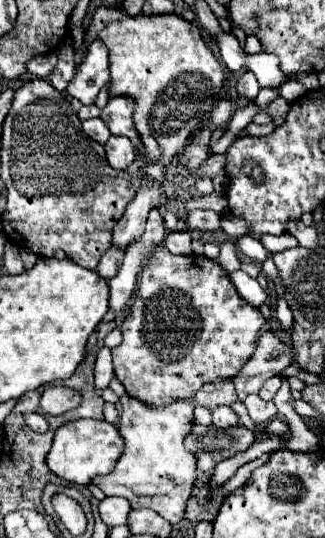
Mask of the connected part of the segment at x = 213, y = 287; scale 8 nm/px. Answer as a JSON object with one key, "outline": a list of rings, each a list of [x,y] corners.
{"outline":[[[158,245],[140,271],[134,305],[122,321],[124,341],[112,349],[114,373],[132,397],[152,407],[164,407],[178,399],[192,399],[204,383],[232,379],[244,367],[256,349],[254,337],[264,323],[264,315],[238,295],[228,271],[216,261],[200,255],[172,255],[166,245]]]}

